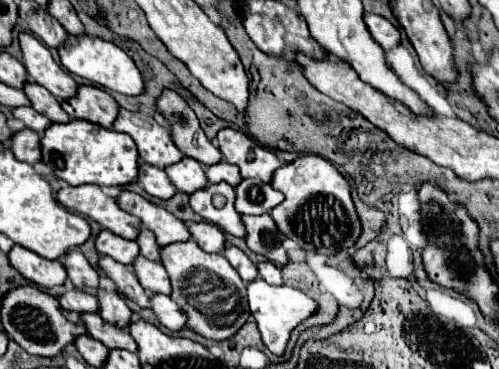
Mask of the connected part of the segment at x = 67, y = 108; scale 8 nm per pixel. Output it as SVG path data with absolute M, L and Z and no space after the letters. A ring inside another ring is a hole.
M90 84L78 86L76 96L60 100L60 106L64 112L70 114L70 118L82 118L94 124L102 124L106 128L112 128L118 112L116 100L102 88Z

